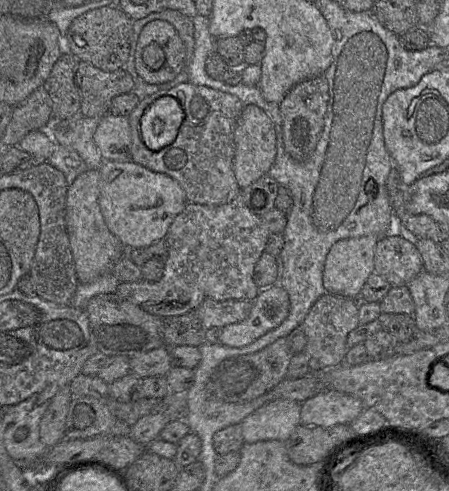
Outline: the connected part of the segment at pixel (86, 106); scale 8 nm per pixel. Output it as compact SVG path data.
M84 61L77 63L76 84L81 92L79 116L102 117L111 101L121 94L135 92L133 76L124 68L104 71Z

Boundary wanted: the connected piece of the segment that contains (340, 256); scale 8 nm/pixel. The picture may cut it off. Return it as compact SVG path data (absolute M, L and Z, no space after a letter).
M367 235L334 243L327 254L323 286L328 293L353 298L374 273L374 253L379 237Z

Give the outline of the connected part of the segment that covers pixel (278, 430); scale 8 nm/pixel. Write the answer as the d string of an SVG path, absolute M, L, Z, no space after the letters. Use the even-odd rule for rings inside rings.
M275 399L245 417L241 424L245 443L286 441L300 424L301 404L292 400Z

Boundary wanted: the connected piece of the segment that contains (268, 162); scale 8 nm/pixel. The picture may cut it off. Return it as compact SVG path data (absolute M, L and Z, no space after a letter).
M249 104L243 107L234 131L233 170L239 187L245 188L264 175L268 175L276 157L275 127L266 112Z

